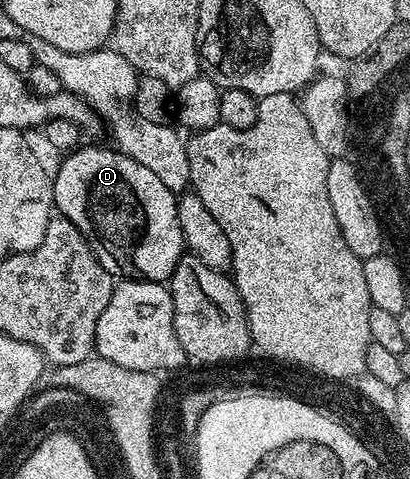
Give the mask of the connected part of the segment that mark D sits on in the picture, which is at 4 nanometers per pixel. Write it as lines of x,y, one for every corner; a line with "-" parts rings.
79,145
65,156
66,159
52,175
54,188
54,206
57,214
63,219
72,221
76,229
89,243
94,256
112,273
117,267
122,267
126,259
134,263
134,267
141,278
151,283
161,283
169,280
176,265
184,258
184,244
180,217
178,216
178,200
175,192
168,189
168,185
160,182
160,177
148,169
148,165
140,165
140,161
132,161
124,152
107,147
86,147

